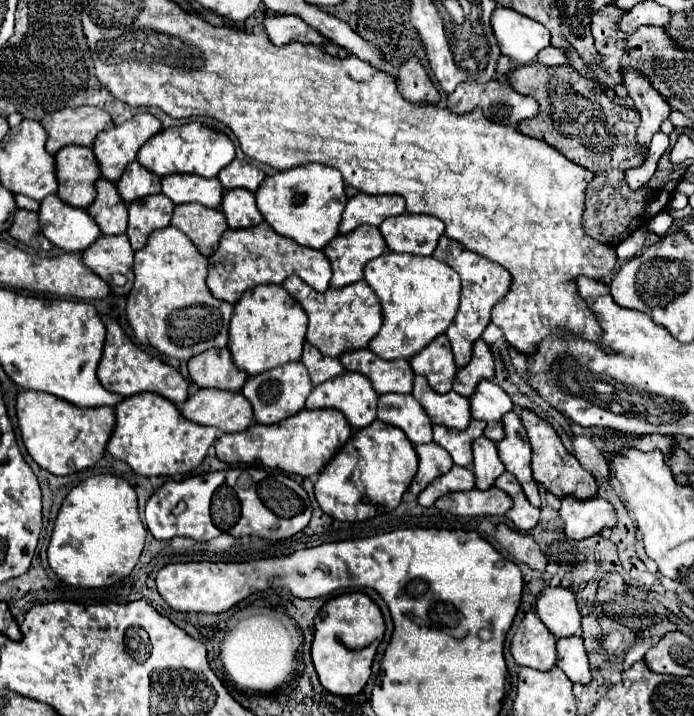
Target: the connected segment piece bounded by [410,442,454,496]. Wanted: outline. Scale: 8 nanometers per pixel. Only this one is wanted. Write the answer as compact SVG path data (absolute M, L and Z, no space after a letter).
M434 442L418 444L416 452L418 452L418 458L420 458L420 468L418 468L418 474L414 476L414 480L410 484L410 492L414 496L418 496L434 478L446 474L454 464L450 460L450 454Z

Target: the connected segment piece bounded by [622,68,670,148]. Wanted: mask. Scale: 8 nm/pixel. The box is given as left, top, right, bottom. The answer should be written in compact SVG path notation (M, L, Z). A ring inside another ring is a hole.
M632 68L622 70L624 72L624 86L628 90L628 96L636 102L636 110L640 112L640 126L638 126L638 144L648 148L650 138L654 132L660 130L660 124L670 116L670 104L662 98L662 94L642 76L640 72L634 72Z

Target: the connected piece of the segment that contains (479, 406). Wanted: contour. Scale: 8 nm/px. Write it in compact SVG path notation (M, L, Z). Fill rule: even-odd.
M482 380L478 388L474 390L474 396L470 398L470 412L472 418L484 420L488 426L484 428L484 436L490 438L492 442L502 440L504 428L502 428L502 416L510 412L512 400L510 396L494 382Z

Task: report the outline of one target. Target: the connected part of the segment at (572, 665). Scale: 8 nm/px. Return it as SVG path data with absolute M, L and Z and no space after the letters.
M580 636L560 638L556 642L558 648L558 662L556 666L578 684L588 684L592 680L590 668L588 668L588 656L584 650L584 640Z

